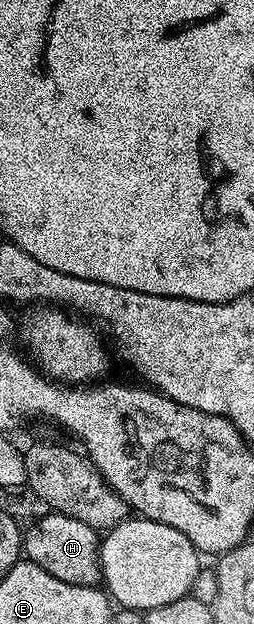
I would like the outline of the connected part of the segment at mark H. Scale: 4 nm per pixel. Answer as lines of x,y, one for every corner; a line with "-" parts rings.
51,513
40,520
29,523
24,530
24,554
44,572
64,580
64,584
97,587
102,582
102,556
100,534
72,516

